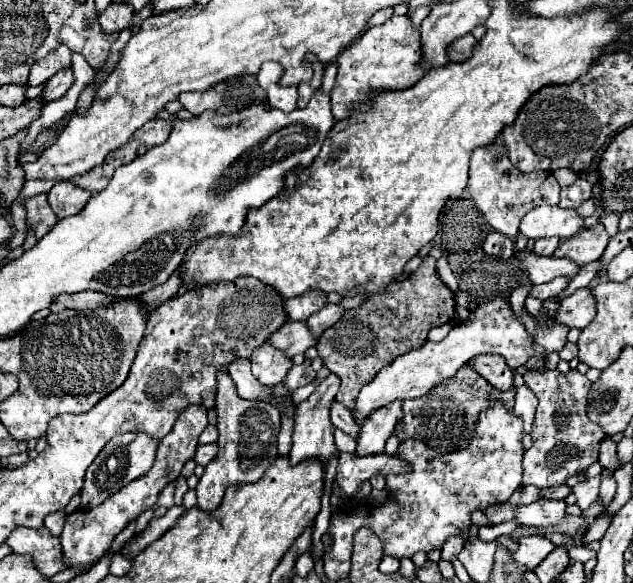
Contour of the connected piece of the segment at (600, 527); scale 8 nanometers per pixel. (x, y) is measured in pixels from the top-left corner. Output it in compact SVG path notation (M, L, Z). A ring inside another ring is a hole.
M599 519L599 521L589 529L589 533L587 533L587 543L589 543L589 541L599 541L599 539L605 535L607 527L609 527L609 521L607 521L607 519Z

